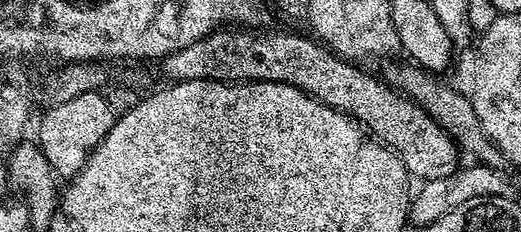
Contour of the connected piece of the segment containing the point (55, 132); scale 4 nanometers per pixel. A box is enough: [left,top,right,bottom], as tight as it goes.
[35,91,115,177]

